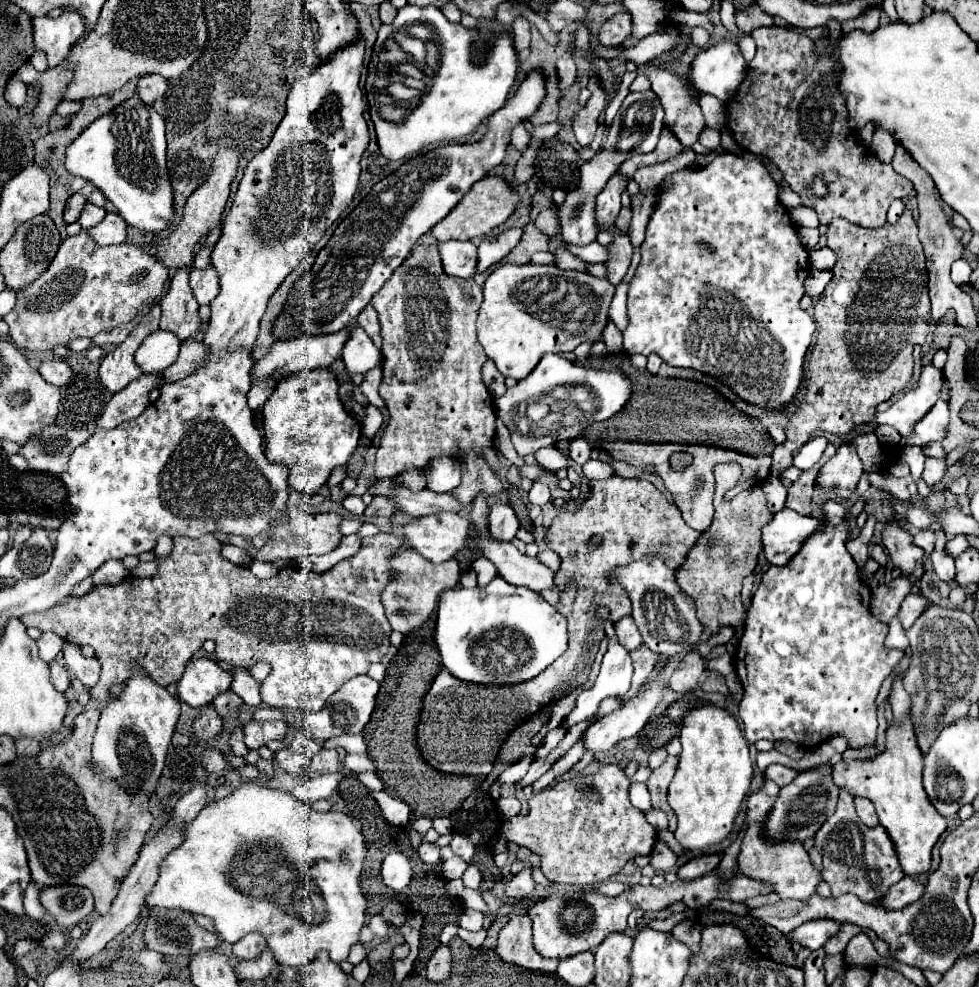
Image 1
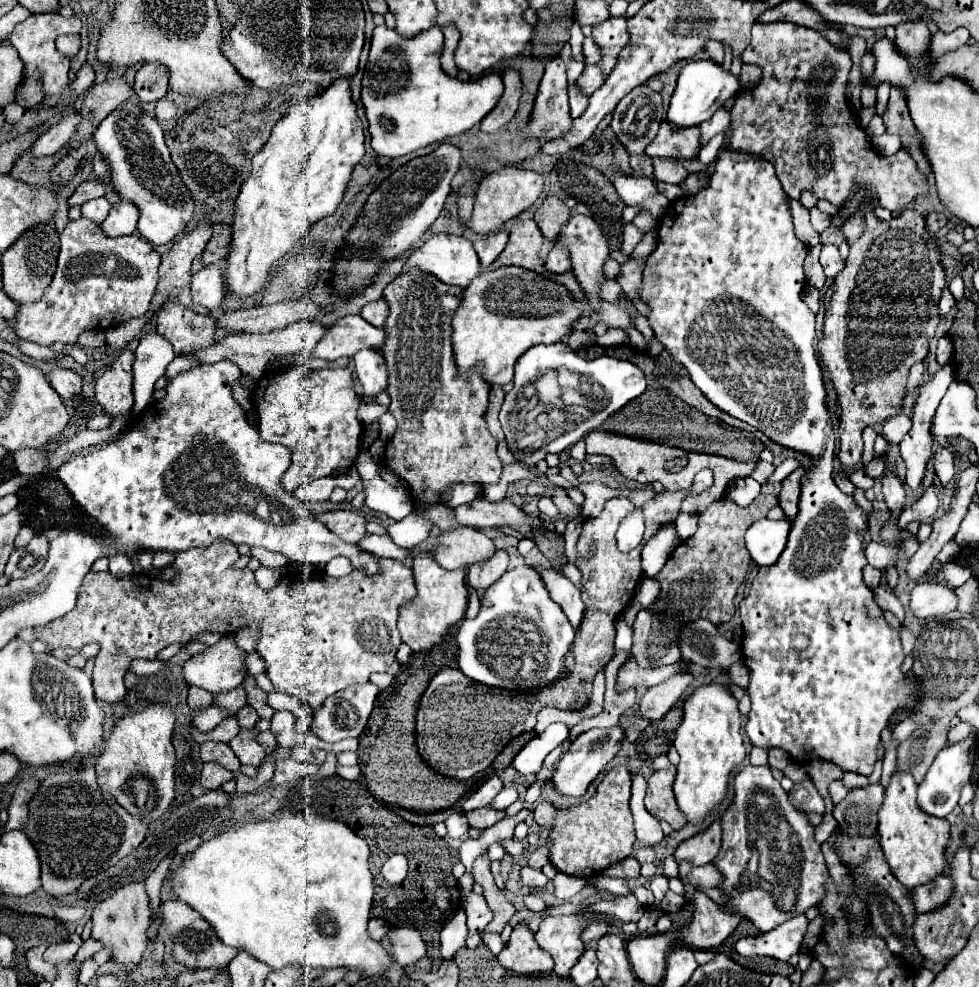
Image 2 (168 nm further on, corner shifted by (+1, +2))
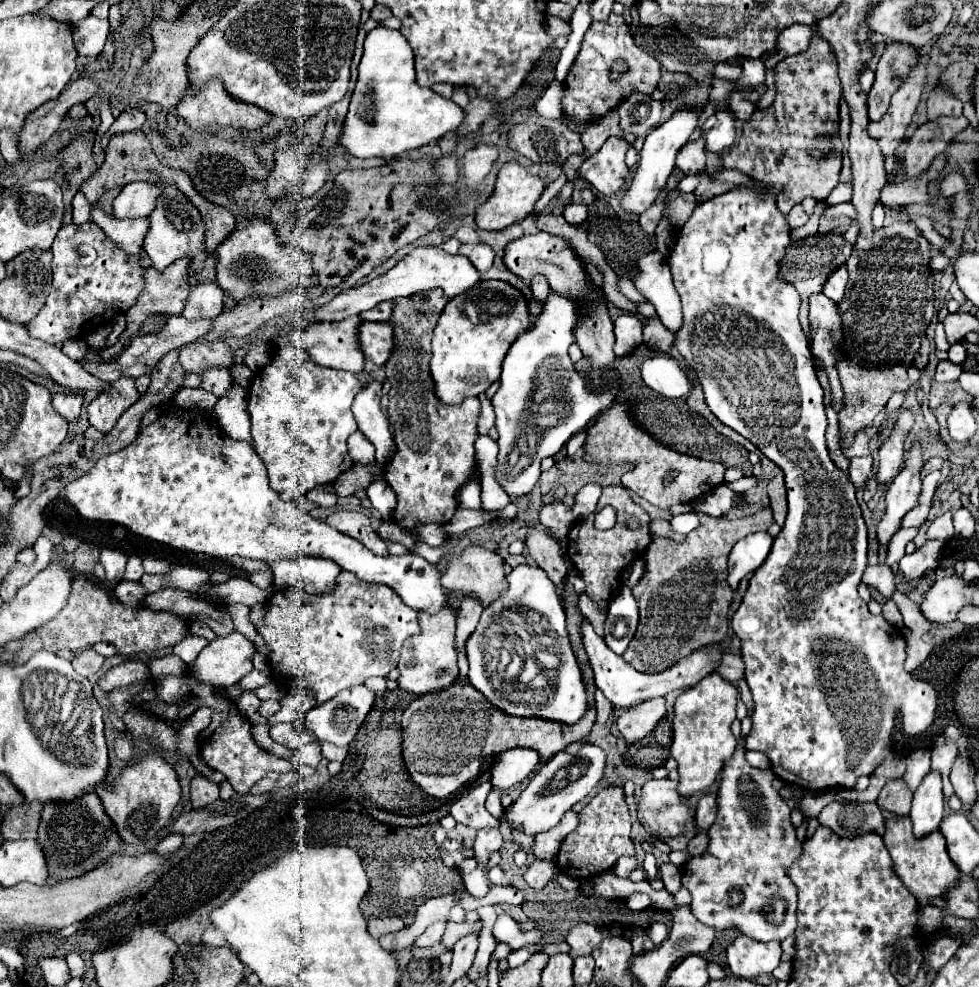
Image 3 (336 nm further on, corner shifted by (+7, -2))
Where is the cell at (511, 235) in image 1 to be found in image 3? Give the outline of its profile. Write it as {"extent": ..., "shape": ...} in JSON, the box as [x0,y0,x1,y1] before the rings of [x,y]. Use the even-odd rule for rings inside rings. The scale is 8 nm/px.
{"extent":[459,243,493,273],"shape":[[[479,243],[479,245],[461,245],[459,253],[469,257],[479,273],[489,271],[491,265],[493,265],[493,249],[489,245],[485,245],[485,243]]]}

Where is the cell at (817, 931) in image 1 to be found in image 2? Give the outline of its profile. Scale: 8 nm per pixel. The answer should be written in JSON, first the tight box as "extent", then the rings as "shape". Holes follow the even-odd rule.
{"extent":[735,915,809,961],"shape":[[[799,915],[769,933],[761,933],[759,937],[739,939],[735,943],[735,951],[743,957],[773,957],[779,961],[789,961],[789,957],[799,951],[807,925],[809,921],[805,915]]]}

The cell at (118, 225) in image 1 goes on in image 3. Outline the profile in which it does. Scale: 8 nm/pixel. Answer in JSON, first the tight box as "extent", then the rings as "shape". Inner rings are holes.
{"extent":[113,183,157,219],"shape":[[[129,183],[113,201],[115,219],[139,219],[149,217],[157,199],[157,187],[153,183]]]}

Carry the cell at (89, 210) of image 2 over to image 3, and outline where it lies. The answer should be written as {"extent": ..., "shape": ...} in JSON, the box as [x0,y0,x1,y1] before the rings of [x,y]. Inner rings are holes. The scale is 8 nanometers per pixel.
{"extent":[91,205,147,255],"shape":[[[93,205],[91,207],[91,223],[99,225],[109,239],[113,239],[115,243],[119,243],[125,251],[129,251],[129,255],[139,255],[141,251],[141,243],[147,231],[147,219],[133,219],[133,221],[119,221],[113,219],[111,215],[107,215],[101,207]]]}

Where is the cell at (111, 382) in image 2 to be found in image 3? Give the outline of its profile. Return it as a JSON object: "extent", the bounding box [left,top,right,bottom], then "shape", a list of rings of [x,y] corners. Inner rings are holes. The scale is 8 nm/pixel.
{"extent":[87,377,139,433],"shape":[[[121,377],[111,383],[111,389],[101,391],[87,407],[89,425],[99,429],[101,433],[109,433],[121,413],[131,407],[139,399],[139,391],[135,389],[133,377]]]}

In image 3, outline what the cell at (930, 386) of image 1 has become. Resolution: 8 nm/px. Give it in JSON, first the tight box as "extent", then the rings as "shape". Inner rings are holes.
{"extent":[877,441,925,543],"shape":[[[913,441],[905,467],[901,473],[891,481],[885,501],[887,501],[887,511],[877,525],[877,535],[881,543],[889,543],[889,539],[895,535],[895,531],[901,527],[901,519],[909,509],[917,505],[917,497],[921,493],[921,473],[923,473],[925,457],[923,457],[923,447],[919,441]]]}

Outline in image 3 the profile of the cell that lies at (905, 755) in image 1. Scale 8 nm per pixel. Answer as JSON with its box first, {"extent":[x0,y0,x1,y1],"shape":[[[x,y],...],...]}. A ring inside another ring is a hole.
{"extent":[883,813,959,905],"shape":[[[893,813],[893,819],[885,821],[883,841],[893,859],[893,871],[897,873],[901,883],[919,899],[921,905],[927,905],[929,899],[933,899],[933,897],[943,897],[945,891],[953,883],[957,883],[959,869],[949,859],[949,853],[945,847],[945,837],[941,831],[933,831],[925,837],[915,837],[911,831],[911,825],[909,825],[909,817]]]}

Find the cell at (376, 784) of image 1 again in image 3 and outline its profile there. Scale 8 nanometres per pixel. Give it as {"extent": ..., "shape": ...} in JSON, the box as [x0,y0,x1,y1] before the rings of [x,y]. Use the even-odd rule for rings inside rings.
{"extent":[321,743,347,763],"shape":[[[321,743],[321,751],[323,751],[323,757],[327,761],[339,761],[339,763],[347,755],[347,749],[345,747],[337,747],[337,745],[331,745],[331,743]]]}

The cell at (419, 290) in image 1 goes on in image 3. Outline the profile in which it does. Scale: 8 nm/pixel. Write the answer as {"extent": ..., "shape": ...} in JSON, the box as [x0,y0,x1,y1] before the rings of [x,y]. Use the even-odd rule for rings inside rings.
{"extent":[385,289,481,529],"shape":[[[441,289],[393,299],[393,315],[389,319],[389,323],[393,327],[395,347],[391,351],[389,361],[385,363],[385,375],[387,375],[387,381],[391,383],[387,417],[393,427],[395,455],[385,465],[385,479],[393,487],[397,501],[399,501],[393,519],[403,529],[415,529],[423,523],[441,523],[443,525],[443,523],[451,521],[451,517],[457,509],[455,493],[477,473],[475,441],[479,437],[477,421],[481,415],[481,403],[477,397],[467,397],[461,405],[445,405],[435,393],[433,377],[429,371],[433,329],[437,327],[437,321],[441,317],[447,301],[449,301],[449,297]]]}

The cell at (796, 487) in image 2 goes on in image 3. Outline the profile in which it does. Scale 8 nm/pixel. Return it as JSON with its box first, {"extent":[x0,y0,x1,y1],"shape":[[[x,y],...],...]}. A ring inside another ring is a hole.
{"extent":[767,473,787,527],"shape":[[[779,473],[777,477],[773,477],[769,481],[769,489],[767,491],[769,491],[775,523],[781,527],[785,523],[785,517],[787,517],[787,489],[785,489],[783,473]]]}

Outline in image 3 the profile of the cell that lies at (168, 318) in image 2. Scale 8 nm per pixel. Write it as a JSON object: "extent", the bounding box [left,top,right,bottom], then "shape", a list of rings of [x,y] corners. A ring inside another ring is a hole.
{"extent":[179,341,233,373],"shape":[[[223,341],[187,343],[179,349],[179,363],[189,373],[197,373],[205,367],[231,367],[233,349]]]}

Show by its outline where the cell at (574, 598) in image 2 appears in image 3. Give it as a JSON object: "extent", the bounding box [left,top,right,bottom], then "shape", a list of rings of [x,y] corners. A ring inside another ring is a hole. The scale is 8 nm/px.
{"extent":[579,615,725,709],"shape":[[[581,615],[579,631],[581,631],[583,649],[585,649],[587,657],[589,657],[591,669],[593,669],[595,685],[603,691],[603,695],[609,699],[609,703],[615,709],[627,709],[627,707],[637,705],[639,701],[645,701],[645,699],[651,699],[651,697],[659,697],[659,695],[667,695],[671,691],[683,691],[683,689],[693,687],[695,683],[699,683],[699,679],[703,679],[705,675],[709,675],[715,669],[715,665],[719,661],[719,655],[725,651],[725,647],[721,643],[713,643],[713,645],[707,645],[705,649],[699,649],[699,651],[691,653],[689,657],[677,661],[673,667],[669,667],[669,669],[665,669],[661,673],[639,673],[623,657],[615,655],[605,645],[605,641],[601,637],[597,637],[597,633],[593,631],[591,621],[585,615]]]}

